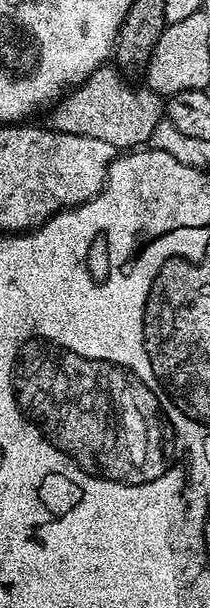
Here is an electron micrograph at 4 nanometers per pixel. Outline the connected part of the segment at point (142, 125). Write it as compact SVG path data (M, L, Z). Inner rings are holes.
M114 65L97 67L86 82L68 90L54 103L50 111L50 129L77 136L93 136L97 140L105 140L105 144L113 144L119 152L150 143L153 128L157 128L157 124L165 118L164 99L153 90L138 90L130 86L122 77L124 75Z

